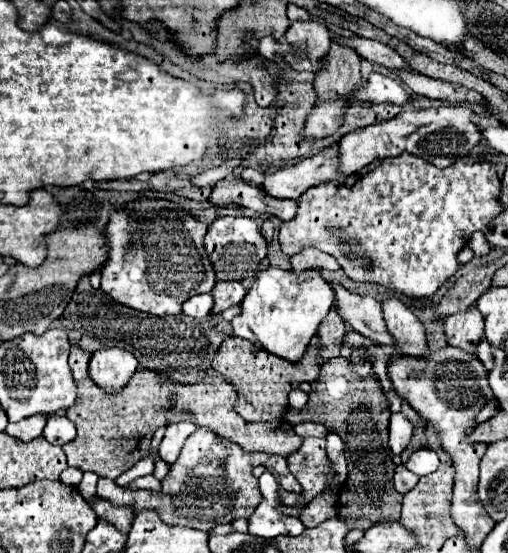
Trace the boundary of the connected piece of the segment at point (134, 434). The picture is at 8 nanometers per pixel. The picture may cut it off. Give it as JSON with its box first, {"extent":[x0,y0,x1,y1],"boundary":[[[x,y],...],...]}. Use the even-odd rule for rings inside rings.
{"extent":[63,347,299,479],"boundary":[[[71,347],[69,365],[77,383],[77,401],[67,409],[67,417],[75,423],[77,437],[63,447],[69,467],[77,467],[83,473],[93,471],[99,477],[117,479],[121,473],[129,471],[139,459],[153,457],[155,475],[163,479],[167,475],[167,465],[159,459],[157,453],[151,451],[151,439],[159,427],[167,427],[179,421],[191,421],[197,427],[205,427],[219,437],[235,441],[237,445],[241,445],[241,449],[247,451],[265,451],[269,455],[277,453],[289,457],[299,449],[299,435],[289,429],[287,421],[275,421],[279,425],[273,427],[271,421],[247,423],[241,415],[237,415],[233,409],[235,391],[214,369],[209,370],[201,383],[187,385],[171,381],[149,369],[137,369],[129,385],[121,393],[109,397],[89,379],[89,357],[91,355],[81,351],[79,347]]]}

